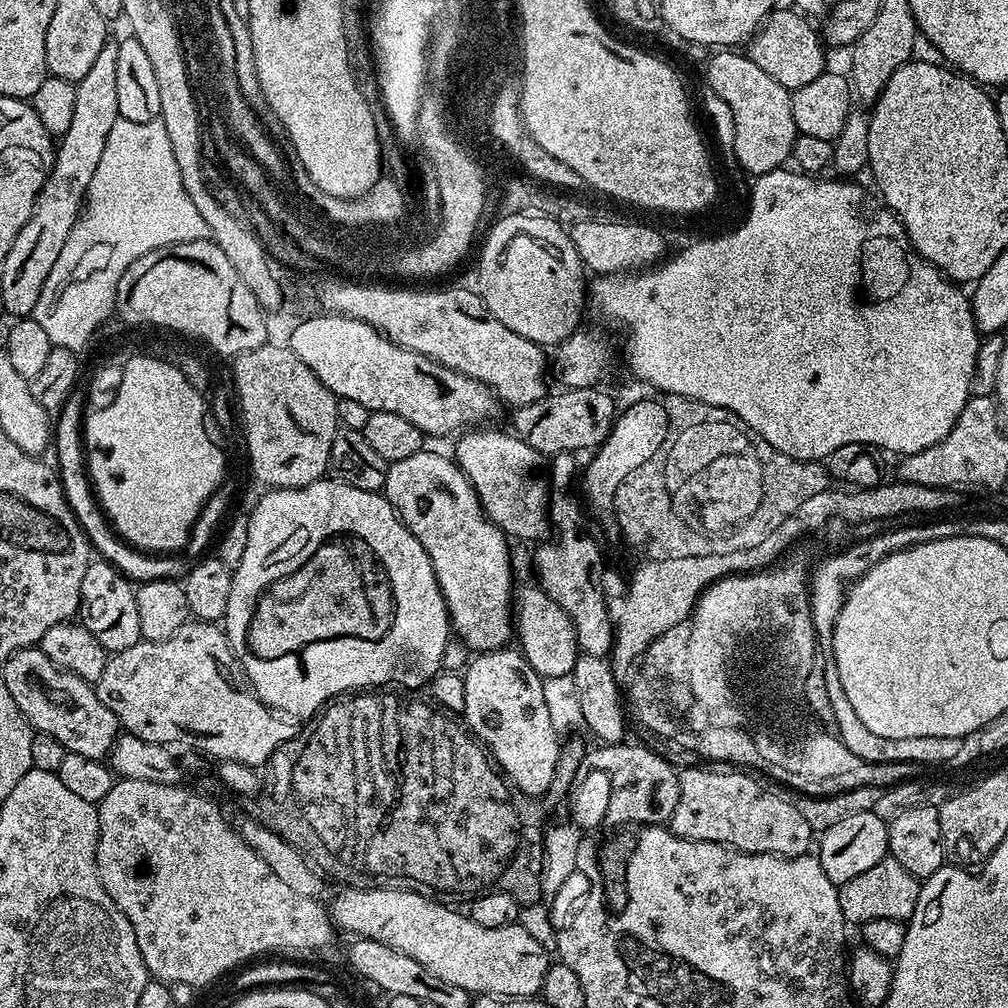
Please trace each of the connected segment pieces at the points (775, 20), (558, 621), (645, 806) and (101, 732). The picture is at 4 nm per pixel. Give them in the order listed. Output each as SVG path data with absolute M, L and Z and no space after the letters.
M787 6L777 7L768 13L768 19L757 28L752 39L747 41L746 54L754 62L754 66L766 70L774 82L783 88L795 90L814 82L826 71L824 64L825 45L819 31L812 29L813 21Z
M539 586L517 587L514 592L514 636L526 662L541 678L569 675L578 659L576 631L562 606L548 597Z
M605 743L603 746L589 747L585 758L578 765L577 781L590 777L593 774L603 775L608 780L610 786L610 804L606 809L603 823L605 825L616 824L612 826L660 826L665 822L671 821L674 810L678 806L680 797L680 777L677 769L673 767L670 761L664 759L653 748L643 748L640 744Z
M38 646L23 648L9 656L3 661L2 674L6 678L6 690L10 690L10 698L14 698L18 710L22 710L22 714L35 731L58 738L65 752L86 754L86 758L95 760L104 760L111 753L116 737L121 735L122 729L116 715L106 706L102 706L95 687L89 681L78 678L78 674L50 662L50 658L46 658L46 654Z

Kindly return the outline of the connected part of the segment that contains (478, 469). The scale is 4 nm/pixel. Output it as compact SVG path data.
M468 430L455 437L454 459L478 494L485 516L509 537L525 542L543 541L550 532L550 484L545 469L544 472L540 469L540 453L535 452L525 440L520 440L507 431L480 431L484 430Z

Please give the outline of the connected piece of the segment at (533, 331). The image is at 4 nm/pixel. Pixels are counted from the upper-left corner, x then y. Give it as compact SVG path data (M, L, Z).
M504 214L500 218L501 220L489 230L488 237L484 240L484 249L480 252L480 288L478 287L478 295L490 310L490 314L494 314L494 318L498 318L498 322L510 326L510 330L514 330L514 334L522 334L522 338L530 338L534 343L541 346L561 344L567 336L571 336L573 332L581 327L580 315L584 312L584 304L586 308L586 280L584 284L586 269L580 263L578 250L574 250L572 237L566 231L565 225L551 220L550 217L507 216Z

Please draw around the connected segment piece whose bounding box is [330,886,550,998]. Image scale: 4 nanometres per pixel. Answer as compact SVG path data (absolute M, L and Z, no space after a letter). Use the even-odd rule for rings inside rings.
M373 886L371 888L345 887L344 892L336 896L336 901L330 904L330 915L337 925L340 924L351 935L366 940L377 940L389 944L391 948L410 954L422 966L434 970L438 978L446 978L446 982L454 982L454 986L462 986L467 992L495 996L497 998L532 998L541 991L546 978L550 959L549 949L539 944L522 930L519 923L501 928L478 926L471 915L464 916L455 907L440 904L421 895L419 891L403 892L397 886Z

